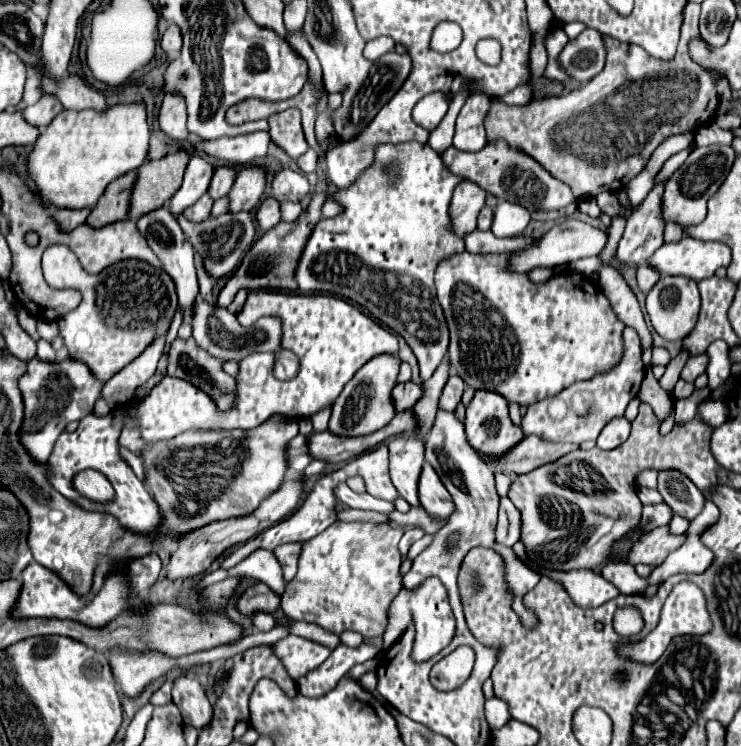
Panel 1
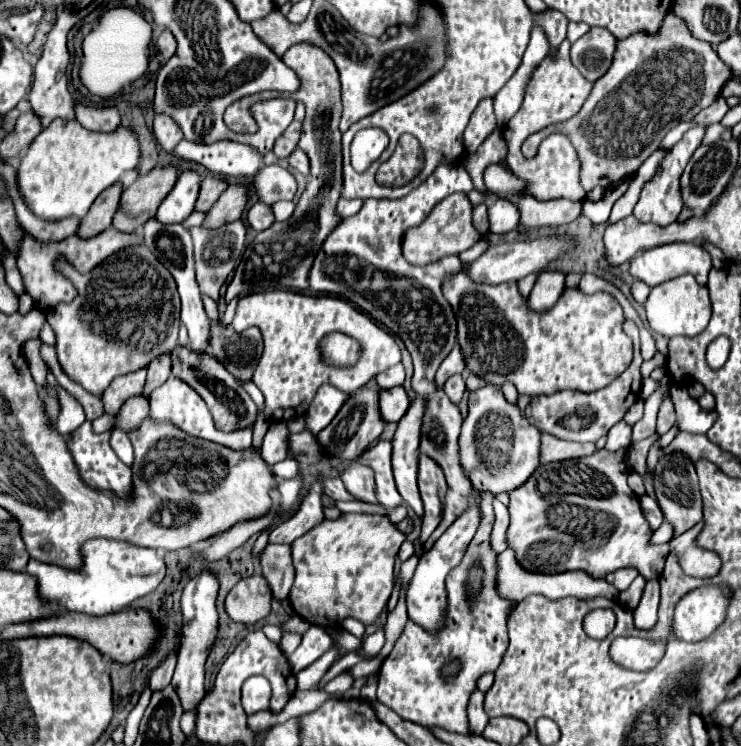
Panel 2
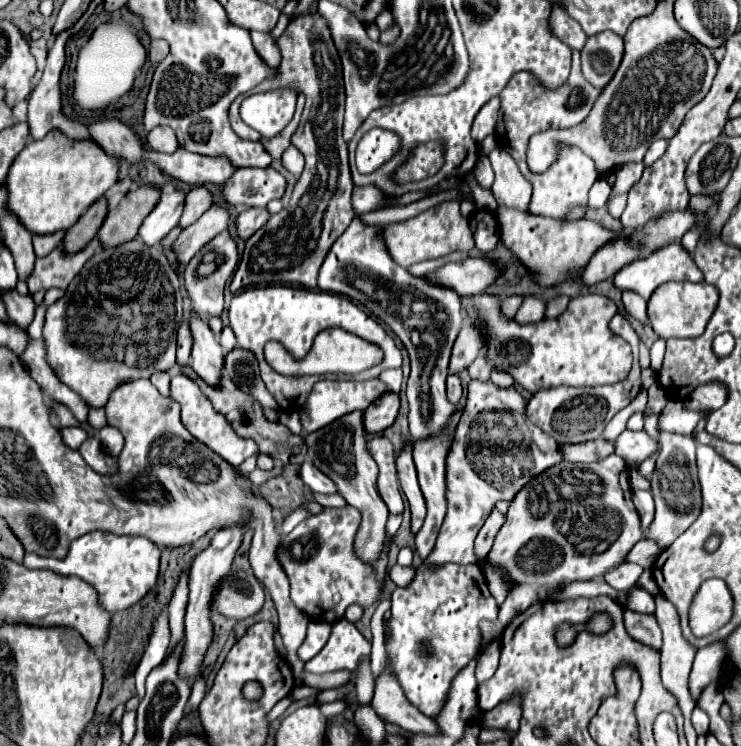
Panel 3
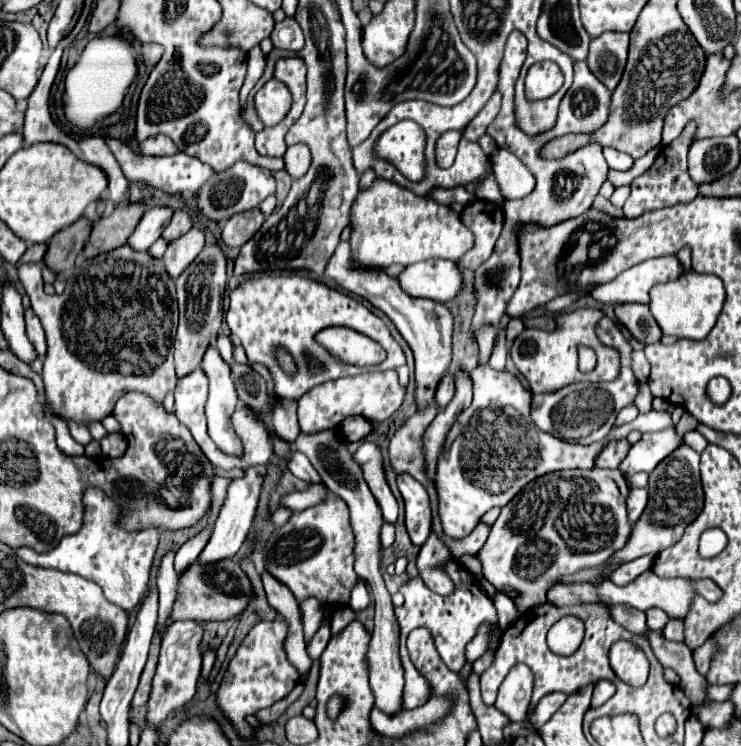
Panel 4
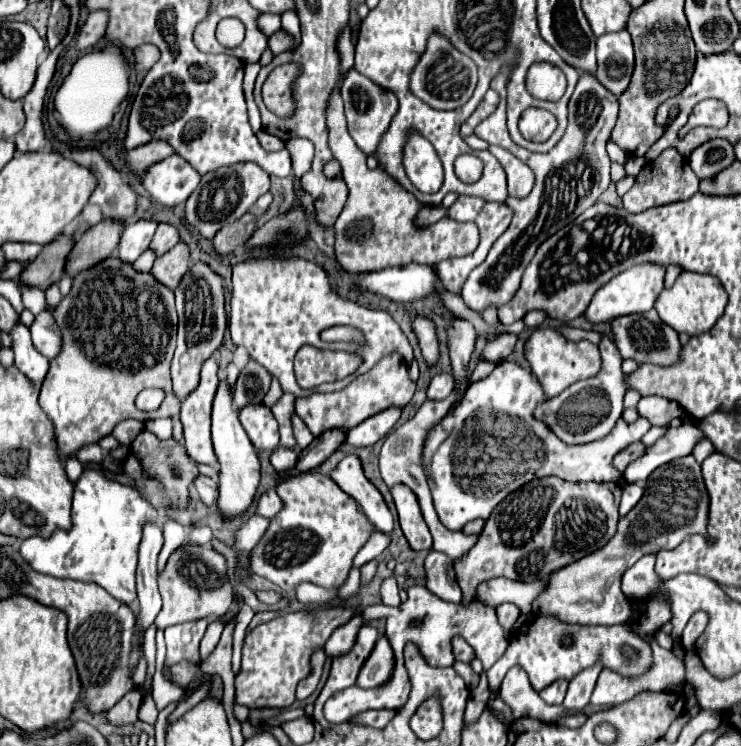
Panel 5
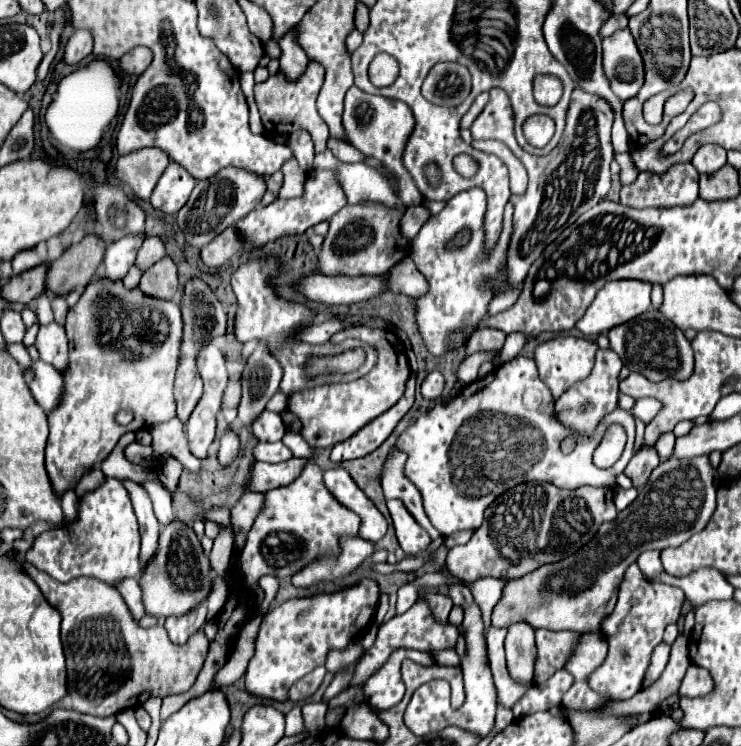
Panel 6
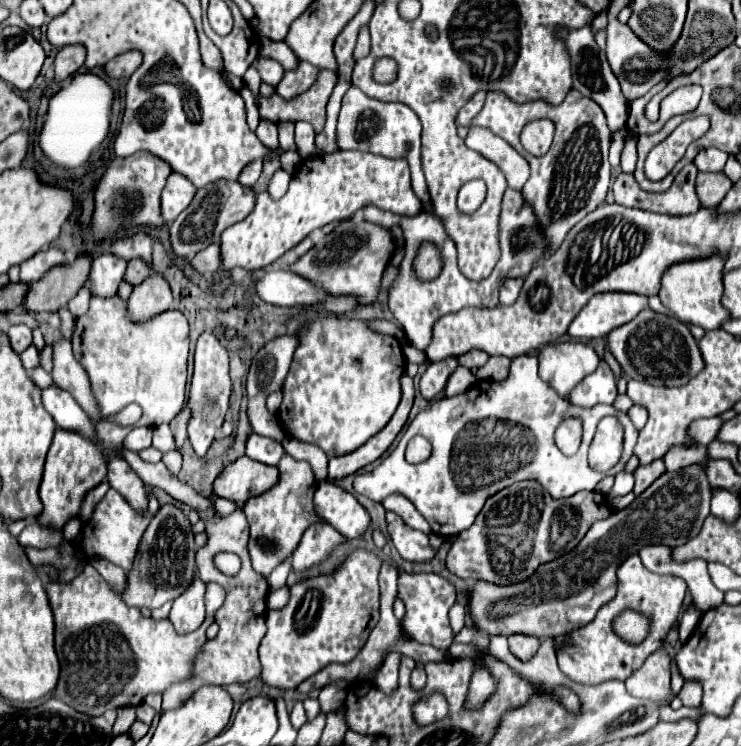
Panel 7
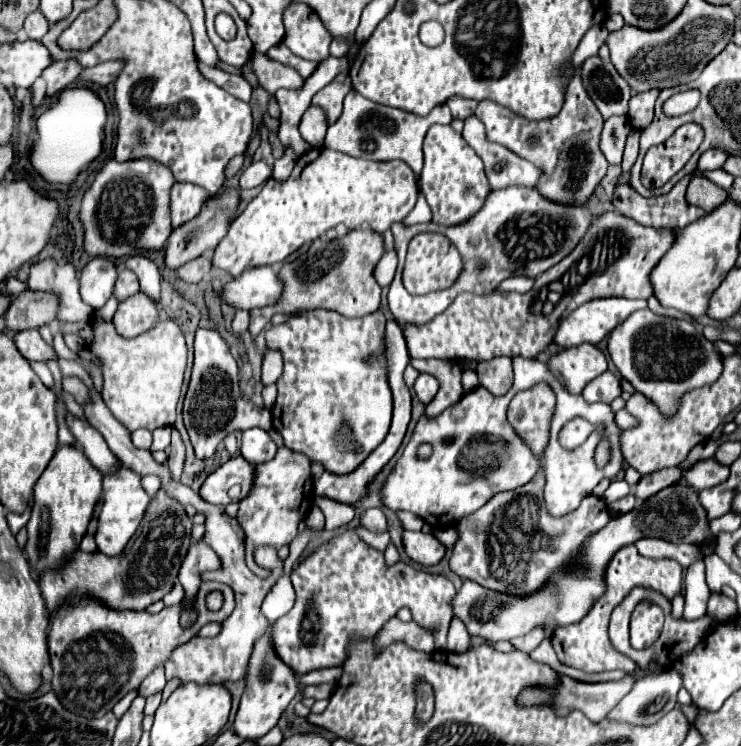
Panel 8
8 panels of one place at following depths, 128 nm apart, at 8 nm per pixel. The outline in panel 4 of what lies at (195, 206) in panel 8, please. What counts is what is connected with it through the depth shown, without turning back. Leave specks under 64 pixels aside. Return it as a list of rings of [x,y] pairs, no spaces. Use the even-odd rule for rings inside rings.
[[[106,136],[104,138],[108,148],[112,148],[112,154],[116,156],[124,176],[128,176],[128,180],[138,180],[138,182],[146,182],[150,186],[156,186],[164,192],[170,192],[170,194],[194,194],[198,192],[206,182],[208,178],[212,178],[216,174],[214,168],[208,168],[208,164],[202,164],[200,160],[184,154],[184,152],[176,152],[172,156],[144,156],[144,154],[136,154],[132,152],[122,140],[118,138],[112,138],[112,136]]]

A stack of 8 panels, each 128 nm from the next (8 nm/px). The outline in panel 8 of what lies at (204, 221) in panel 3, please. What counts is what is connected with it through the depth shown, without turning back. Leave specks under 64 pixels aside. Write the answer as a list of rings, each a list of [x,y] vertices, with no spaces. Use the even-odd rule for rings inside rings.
[[[138,292],[136,296],[130,296],[128,300],[120,302],[112,322],[122,336],[132,338],[150,330],[158,322],[158,318],[160,306],[152,304],[152,300],[144,296],[144,292]]]

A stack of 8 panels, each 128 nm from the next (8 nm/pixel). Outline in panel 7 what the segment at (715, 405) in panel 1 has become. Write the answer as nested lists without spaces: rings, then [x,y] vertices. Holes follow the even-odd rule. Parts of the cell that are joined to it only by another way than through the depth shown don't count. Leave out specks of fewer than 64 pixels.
[[[532,354],[516,356],[512,359],[510,372],[504,380],[478,380],[472,388],[458,396],[444,396],[434,400],[426,410],[422,410],[406,428],[398,446],[384,458],[384,462],[366,474],[354,476],[354,488],[362,496],[382,502],[388,494],[400,492],[416,504],[418,512],[428,520],[432,532],[448,538],[464,532],[476,520],[484,502],[508,488],[518,480],[534,478],[554,498],[566,498],[580,490],[594,490],[596,484],[606,476],[588,466],[586,454],[596,432],[598,422],[604,416],[616,416],[620,422],[626,422],[626,446],[622,460],[616,464],[616,472],[620,472],[630,460],[638,430],[626,412],[616,410],[614,406],[594,406],[594,408],[574,408],[566,398],[560,398],[554,388],[550,388],[538,376],[538,358]],[[578,416],[582,422],[582,444],[574,456],[564,456],[554,444],[556,428],[568,420]],[[484,420],[508,420],[512,424],[502,424],[500,438],[496,432],[486,430]],[[424,436],[432,444],[432,454],[422,464],[408,464],[404,460],[404,450],[410,438]]]

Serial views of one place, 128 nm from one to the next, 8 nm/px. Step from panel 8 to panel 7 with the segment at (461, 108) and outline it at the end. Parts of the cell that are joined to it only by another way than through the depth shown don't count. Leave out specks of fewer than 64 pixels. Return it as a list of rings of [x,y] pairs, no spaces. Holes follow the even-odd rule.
[[[476,92],[476,94],[470,98],[470,102],[458,112],[458,116],[456,116],[456,124],[458,124],[458,126],[468,126],[470,120],[482,110],[482,106],[484,106],[484,98],[486,98],[486,92]]]

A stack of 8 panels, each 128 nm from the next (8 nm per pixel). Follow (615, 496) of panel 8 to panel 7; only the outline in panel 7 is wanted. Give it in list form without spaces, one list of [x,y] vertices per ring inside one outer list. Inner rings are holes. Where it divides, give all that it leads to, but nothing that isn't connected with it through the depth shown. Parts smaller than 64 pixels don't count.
[[[622,470],[622,472],[616,474],[614,488],[612,488],[612,492],[608,496],[612,498],[612,496],[618,496],[618,494],[626,494],[626,492],[632,490],[632,486],[634,486],[634,476],[626,472],[626,470]]]

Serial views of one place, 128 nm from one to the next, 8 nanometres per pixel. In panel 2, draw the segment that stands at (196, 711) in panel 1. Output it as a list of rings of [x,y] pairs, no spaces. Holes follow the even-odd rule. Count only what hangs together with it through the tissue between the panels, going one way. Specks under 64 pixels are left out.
[[[208,570],[196,574],[196,578],[192,578],[182,592],[184,640],[182,640],[182,650],[178,654],[178,664],[176,664],[176,672],[172,678],[172,688],[176,688],[176,694],[180,696],[184,710],[196,710],[200,700],[206,694],[206,690],[204,690],[204,662],[206,662],[208,648],[214,644],[216,628],[218,628],[216,594],[218,594],[218,580]]]

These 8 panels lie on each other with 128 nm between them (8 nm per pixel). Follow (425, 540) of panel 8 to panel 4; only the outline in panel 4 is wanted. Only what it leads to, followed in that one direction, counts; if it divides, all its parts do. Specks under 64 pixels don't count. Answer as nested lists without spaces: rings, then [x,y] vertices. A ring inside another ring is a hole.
[[[406,472],[398,476],[398,490],[404,498],[406,528],[408,528],[410,540],[416,546],[422,546],[430,534],[430,524],[432,524],[428,492],[424,492],[424,486],[418,480],[412,480],[412,476],[408,476]]]

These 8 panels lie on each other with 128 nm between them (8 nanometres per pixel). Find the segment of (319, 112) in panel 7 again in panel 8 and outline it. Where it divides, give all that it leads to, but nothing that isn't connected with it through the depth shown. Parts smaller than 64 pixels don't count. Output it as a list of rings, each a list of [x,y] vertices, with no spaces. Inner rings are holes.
[[[340,72],[330,84],[326,84],[314,98],[310,106],[324,108],[324,114],[328,116],[328,126],[336,122],[342,114],[342,100],[352,90],[350,76],[346,72]]]

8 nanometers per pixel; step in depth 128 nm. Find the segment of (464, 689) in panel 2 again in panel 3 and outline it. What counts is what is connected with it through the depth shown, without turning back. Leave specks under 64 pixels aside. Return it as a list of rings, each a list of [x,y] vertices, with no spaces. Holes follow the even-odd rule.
[[[480,564],[444,566],[436,572],[418,568],[410,586],[394,590],[392,616],[386,620],[390,668],[406,700],[428,718],[436,718],[446,706],[456,674],[484,650],[480,622],[496,618],[498,604],[490,596]]]

